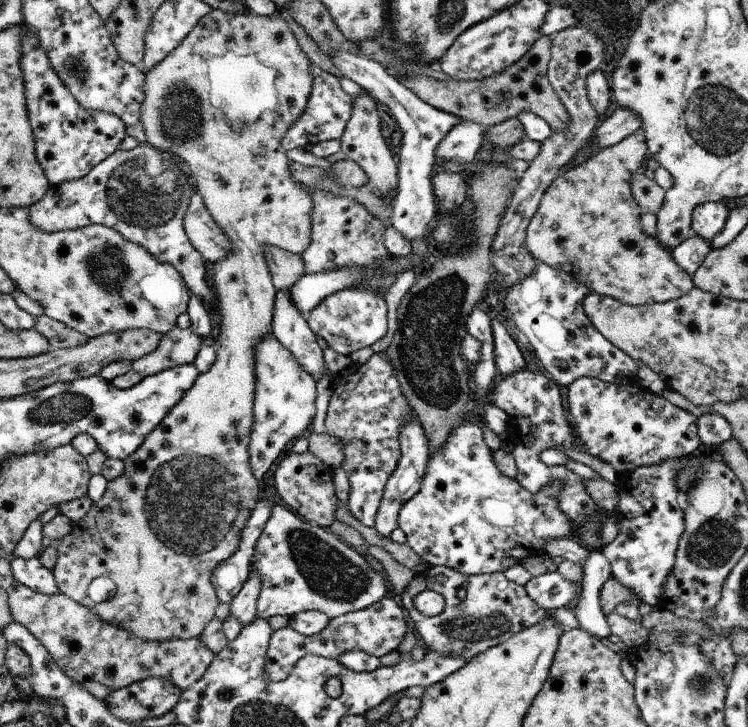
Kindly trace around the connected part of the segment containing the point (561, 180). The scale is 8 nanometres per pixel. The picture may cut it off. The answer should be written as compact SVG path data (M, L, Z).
M639 129L619 144L604 147L580 166L558 176L542 196L538 211L528 226L525 246L530 255L538 262L570 274L591 293L614 298L626 305L666 303L690 292L695 287L693 278L674 261L670 251L663 250L641 230L640 216L644 212L633 198L631 181L646 153L647 141Z

